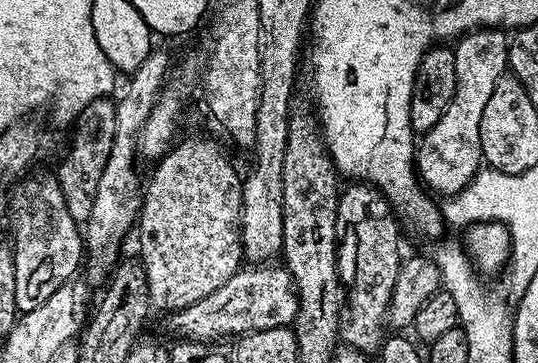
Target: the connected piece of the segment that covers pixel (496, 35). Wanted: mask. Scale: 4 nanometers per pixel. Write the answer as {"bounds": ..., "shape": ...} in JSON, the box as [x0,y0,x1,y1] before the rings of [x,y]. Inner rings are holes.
{"bounds":[415,27,509,197],"shape":[[[480,27],[468,31],[454,44],[457,65],[457,89],[453,89],[453,101],[449,109],[441,113],[441,121],[433,125],[418,140],[415,166],[424,184],[431,183],[432,192],[440,191],[443,197],[456,195],[484,166],[481,153],[481,113],[496,87],[497,81],[508,70],[507,45],[509,35],[506,30]]]}

